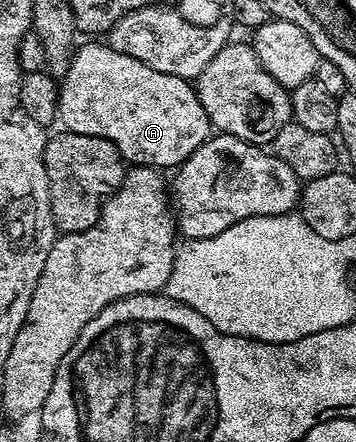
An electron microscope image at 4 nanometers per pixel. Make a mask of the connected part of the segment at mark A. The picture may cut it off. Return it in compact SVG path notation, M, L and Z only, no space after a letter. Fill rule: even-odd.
M90 40L87 46L79 45L75 49L71 60L70 67L65 77L60 80L58 87L58 118L63 122L65 129L71 134L83 134L84 136L100 136L104 140L108 140L112 144L116 144L118 151L122 153L123 159L127 163L136 166L153 166L155 168L177 168L184 160L188 160L188 156L192 156L192 152L196 152L196 148L200 148L200 144L204 144L207 138L211 137L212 127L208 116L204 112L204 104L200 104L198 99L198 91L185 78L177 78L176 76L168 76L164 72L156 72L156 68L148 68L148 64L144 64L140 60L136 60L132 56L128 56L124 52L116 52L109 44L100 43L98 40Z

